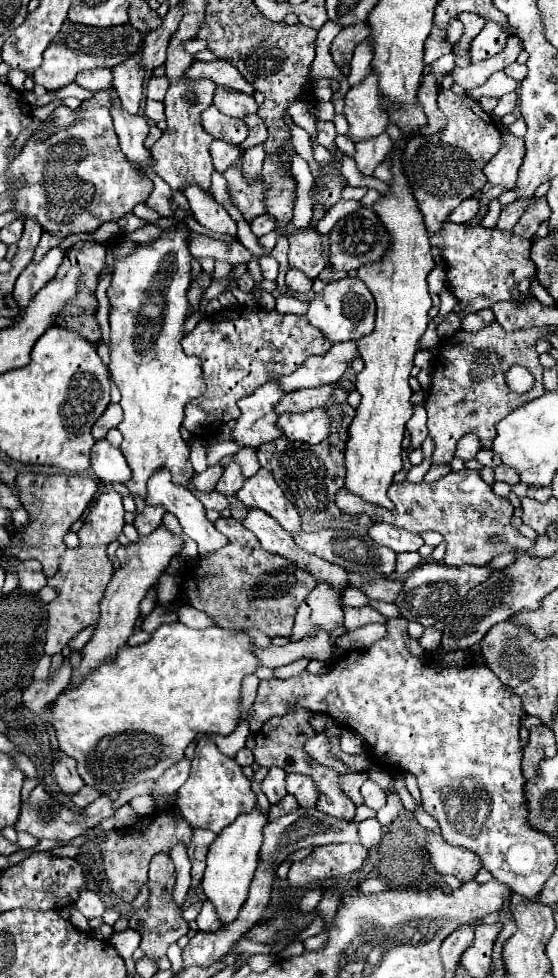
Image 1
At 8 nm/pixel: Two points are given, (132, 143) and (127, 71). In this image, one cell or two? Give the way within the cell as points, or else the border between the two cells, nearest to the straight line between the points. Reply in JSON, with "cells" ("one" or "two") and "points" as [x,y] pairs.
{"cells":"two","points":[[111,90],[117,92],[118,98],[121,102],[121,107],[126,112],[129,112],[133,115],[138,114]]}

